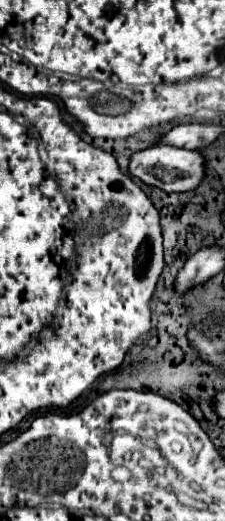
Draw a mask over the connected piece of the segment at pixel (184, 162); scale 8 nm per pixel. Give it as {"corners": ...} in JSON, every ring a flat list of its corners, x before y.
{"corners":[[158,145,158,147,150,147,134,153,128,163,128,173,144,181,146,185,158,187,162,191,190,191,190,189,196,189,204,177,204,159,198,151]]}

